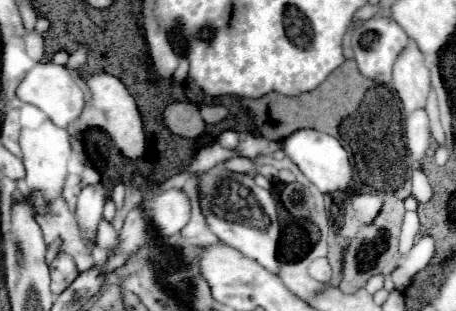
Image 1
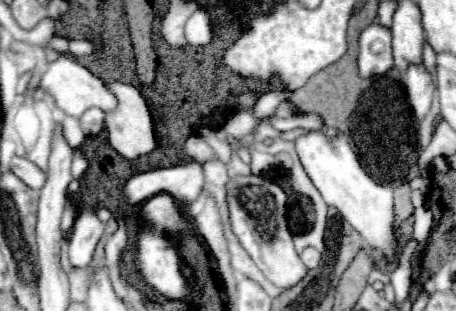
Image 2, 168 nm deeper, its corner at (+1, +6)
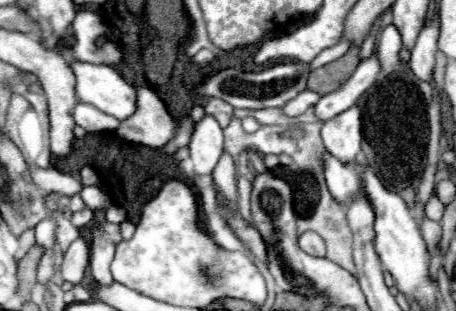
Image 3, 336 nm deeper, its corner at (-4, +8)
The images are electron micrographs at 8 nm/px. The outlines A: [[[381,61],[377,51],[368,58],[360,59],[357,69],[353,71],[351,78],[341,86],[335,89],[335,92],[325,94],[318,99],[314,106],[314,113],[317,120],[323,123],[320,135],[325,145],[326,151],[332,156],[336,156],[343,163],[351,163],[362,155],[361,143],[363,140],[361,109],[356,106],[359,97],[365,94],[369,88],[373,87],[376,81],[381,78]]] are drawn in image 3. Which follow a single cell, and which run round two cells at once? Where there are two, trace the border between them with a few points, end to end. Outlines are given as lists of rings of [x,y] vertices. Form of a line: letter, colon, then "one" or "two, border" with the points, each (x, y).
A: two, border (355, 106), (351, 105), (323, 123)

